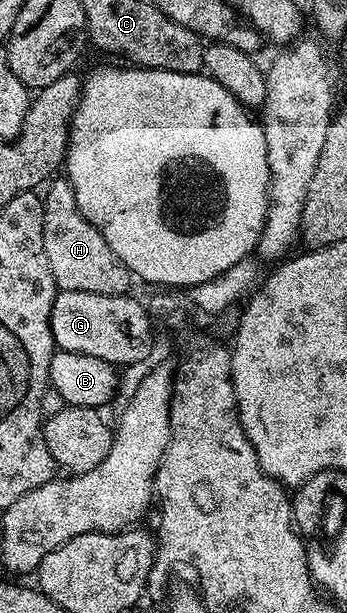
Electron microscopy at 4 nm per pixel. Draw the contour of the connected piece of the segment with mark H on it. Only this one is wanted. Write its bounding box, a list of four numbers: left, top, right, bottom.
[44,178,132,296]

